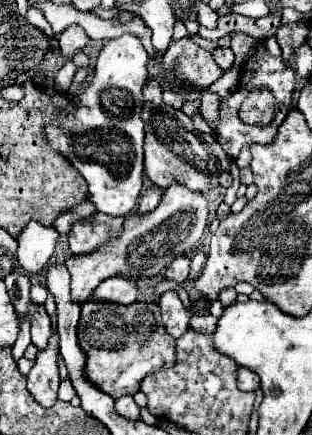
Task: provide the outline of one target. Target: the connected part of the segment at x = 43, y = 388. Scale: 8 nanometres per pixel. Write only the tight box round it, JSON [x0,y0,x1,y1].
[27,331,59,409]

